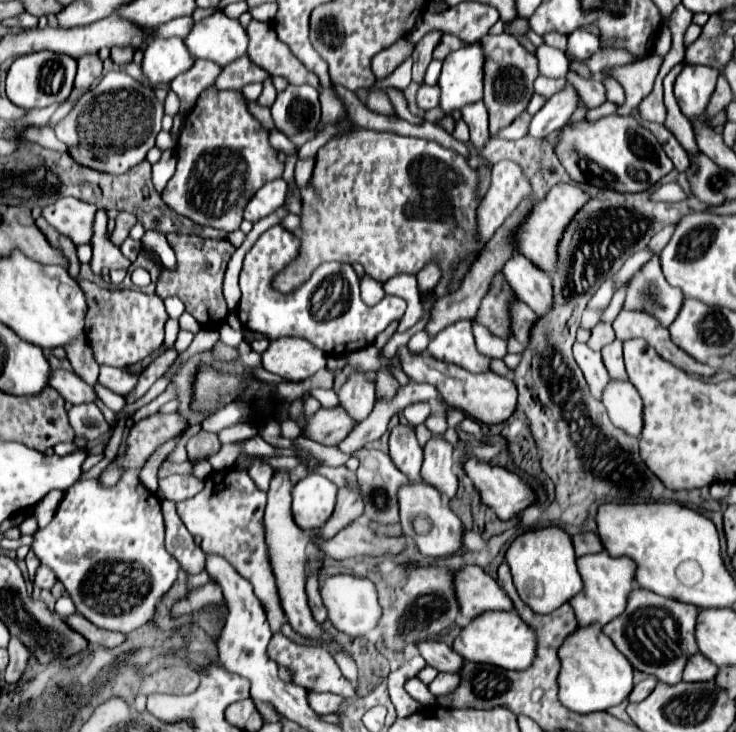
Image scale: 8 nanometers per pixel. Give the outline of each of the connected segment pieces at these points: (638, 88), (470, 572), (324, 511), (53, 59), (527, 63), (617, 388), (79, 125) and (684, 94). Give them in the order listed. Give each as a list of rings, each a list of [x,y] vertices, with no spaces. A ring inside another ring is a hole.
[[[649,54],[641,62],[607,70],[613,78],[617,78],[619,84],[625,86],[625,94],[627,94],[625,106],[619,106],[615,114],[629,116],[631,106],[639,104],[653,90],[653,82],[655,82],[655,76],[659,72],[661,62],[663,62],[663,58],[659,58],[657,54]]]
[[[463,566],[459,574],[455,574],[461,616],[475,620],[483,612],[515,610],[507,592],[479,566]]]
[[[309,472],[293,488],[293,518],[299,528],[321,528],[333,514],[337,502],[337,484],[329,478]]]
[[[33,52],[13,60],[7,72],[7,98],[19,108],[45,108],[69,98],[77,74],[77,60],[57,52]]]
[[[507,34],[485,36],[481,40],[481,46],[485,52],[485,66],[483,66],[485,100],[483,102],[489,110],[489,130],[493,136],[499,128],[509,126],[527,108],[527,102],[533,96],[533,82],[539,76],[539,70],[537,70],[537,58]]]
[[[611,380],[601,398],[603,406],[609,412],[609,418],[615,426],[625,430],[627,434],[641,434],[643,426],[643,406],[641,406],[641,396],[637,394],[635,386],[629,380]]]
[[[109,72],[95,86],[91,86],[77,102],[77,106],[55,126],[55,134],[69,146],[69,154],[83,166],[103,170],[109,174],[123,174],[131,166],[145,160],[147,152],[155,146],[155,136],[161,132],[161,118],[165,114],[165,102],[157,100],[155,92],[125,72]]]
[[[687,64],[683,68],[683,72],[675,80],[675,98],[685,118],[693,120],[705,112],[711,94],[715,92],[717,76],[719,72],[709,66]]]

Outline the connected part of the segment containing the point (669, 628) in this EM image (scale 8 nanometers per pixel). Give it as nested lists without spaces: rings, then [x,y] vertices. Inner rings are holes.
[[[635,588],[631,592],[631,600],[627,602],[627,610],[619,618],[603,626],[603,632],[613,640],[617,650],[625,654],[633,668],[655,676],[659,682],[677,684],[689,656],[699,652],[695,640],[697,616],[699,608],[693,604],[663,598],[645,588]]]

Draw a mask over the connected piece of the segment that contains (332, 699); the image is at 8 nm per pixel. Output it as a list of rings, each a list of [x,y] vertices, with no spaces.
[[[309,692],[307,694],[307,702],[317,714],[335,714],[339,704],[343,702],[343,698],[339,698],[337,694],[327,694],[327,692],[325,694]]]

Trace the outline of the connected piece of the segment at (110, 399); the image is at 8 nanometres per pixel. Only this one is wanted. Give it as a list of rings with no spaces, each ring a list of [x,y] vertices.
[[[95,384],[95,392],[97,392],[97,396],[105,402],[105,406],[109,406],[113,412],[121,412],[121,410],[125,408],[125,404],[127,404],[123,396],[119,396],[119,394],[103,388],[101,384]]]

